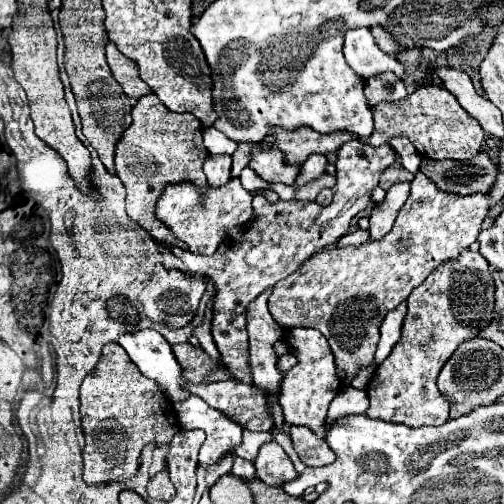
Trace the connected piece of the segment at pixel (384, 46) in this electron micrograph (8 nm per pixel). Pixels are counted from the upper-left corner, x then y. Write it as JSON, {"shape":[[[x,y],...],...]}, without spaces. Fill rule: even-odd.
{"shape":[[[374,26],[374,28],[372,28],[372,34],[374,34],[374,40],[376,40],[378,48],[384,50],[386,54],[394,54],[394,52],[400,50],[400,44],[398,44],[398,42],[392,38],[392,34],[386,32],[382,26]]]}

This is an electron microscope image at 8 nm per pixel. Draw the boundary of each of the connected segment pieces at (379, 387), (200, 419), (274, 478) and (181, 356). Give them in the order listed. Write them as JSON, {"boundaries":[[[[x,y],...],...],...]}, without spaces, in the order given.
{"boundaries":[[[[462,252],[462,256],[456,256],[456,260],[446,260],[444,264],[440,264],[418,288],[414,288],[406,304],[408,314],[402,324],[402,336],[390,356],[384,360],[384,364],[378,366],[366,388],[370,398],[370,408],[366,416],[404,424],[408,428],[440,426],[448,420],[448,402],[436,386],[436,378],[442,366],[464,340],[478,336],[480,330],[484,330],[494,320],[494,284],[490,264],[484,260],[484,256],[480,256],[480,252]]],[[[190,394],[188,400],[174,402],[174,412],[180,428],[200,428],[206,432],[206,442],[200,448],[200,464],[212,466],[220,458],[232,454],[242,440],[242,428],[226,418],[222,412],[210,408],[200,396]]],[[[274,440],[260,448],[258,458],[254,460],[254,468],[256,468],[256,476],[268,486],[282,486],[284,482],[296,476],[292,460]]],[[[176,344],[172,346],[176,360],[180,360],[180,368],[184,368],[184,378],[194,384],[202,384],[202,378],[214,368],[210,356],[192,344]]]]}

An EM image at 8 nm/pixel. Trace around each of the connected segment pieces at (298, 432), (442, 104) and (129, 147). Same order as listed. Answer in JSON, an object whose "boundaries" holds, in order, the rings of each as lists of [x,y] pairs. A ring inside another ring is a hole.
{"boundaries":[[[[290,426],[290,438],[296,454],[306,466],[328,466],[336,460],[336,454],[330,450],[330,446],[310,428]]],[[[418,86],[410,96],[400,102],[382,102],[374,110],[374,132],[366,140],[372,146],[388,142],[392,136],[406,136],[418,154],[432,160],[458,160],[464,162],[476,156],[484,142],[484,130],[474,118],[460,108],[458,100],[440,86]]],[[[154,94],[138,100],[132,108],[132,126],[124,132],[116,146],[116,174],[126,186],[126,212],[136,220],[156,242],[168,248],[188,250],[184,244],[176,242],[170,228],[166,228],[154,214],[156,200],[168,184],[194,182],[198,190],[204,192],[206,176],[202,164],[208,158],[208,150],[202,144],[202,124],[192,114],[174,114]]]]}

